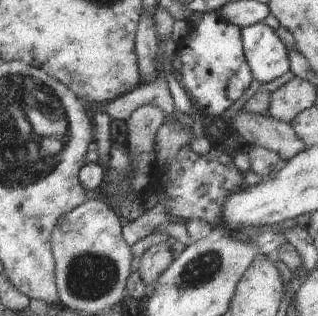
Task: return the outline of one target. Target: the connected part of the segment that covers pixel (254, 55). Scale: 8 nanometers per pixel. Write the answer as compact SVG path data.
M262 22L241 29L246 61L261 84L291 71L287 47L273 30Z

